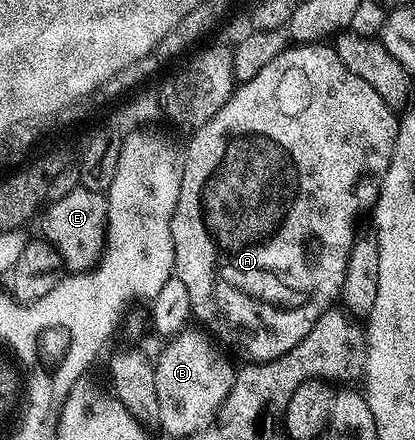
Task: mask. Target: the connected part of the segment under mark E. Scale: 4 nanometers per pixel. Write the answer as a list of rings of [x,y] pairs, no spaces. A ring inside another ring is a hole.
[[[75,187],[63,195],[63,199],[52,202],[44,213],[44,240],[52,243],[59,251],[62,266],[70,274],[90,272],[105,252],[105,226],[109,223],[106,194]]]

